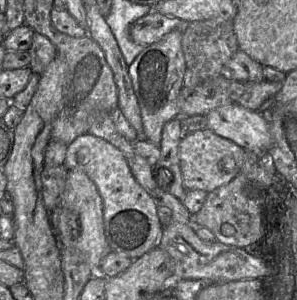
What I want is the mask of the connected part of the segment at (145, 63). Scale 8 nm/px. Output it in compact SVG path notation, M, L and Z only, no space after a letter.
M184 27L172 30L159 41L146 46L128 67L142 117L142 139L146 139L159 148L164 125L174 118L181 117L178 96L183 87L186 72L185 56L182 50L183 30Z

